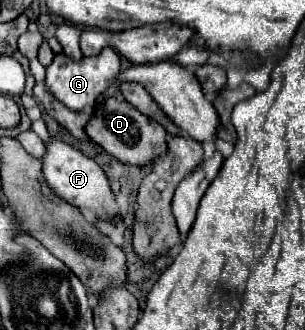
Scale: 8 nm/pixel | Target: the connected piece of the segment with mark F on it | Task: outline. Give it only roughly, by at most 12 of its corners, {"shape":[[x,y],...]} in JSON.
{"shape":[[59,138],[45,144],[43,176],[53,192],[119,216],[105,172]]}

